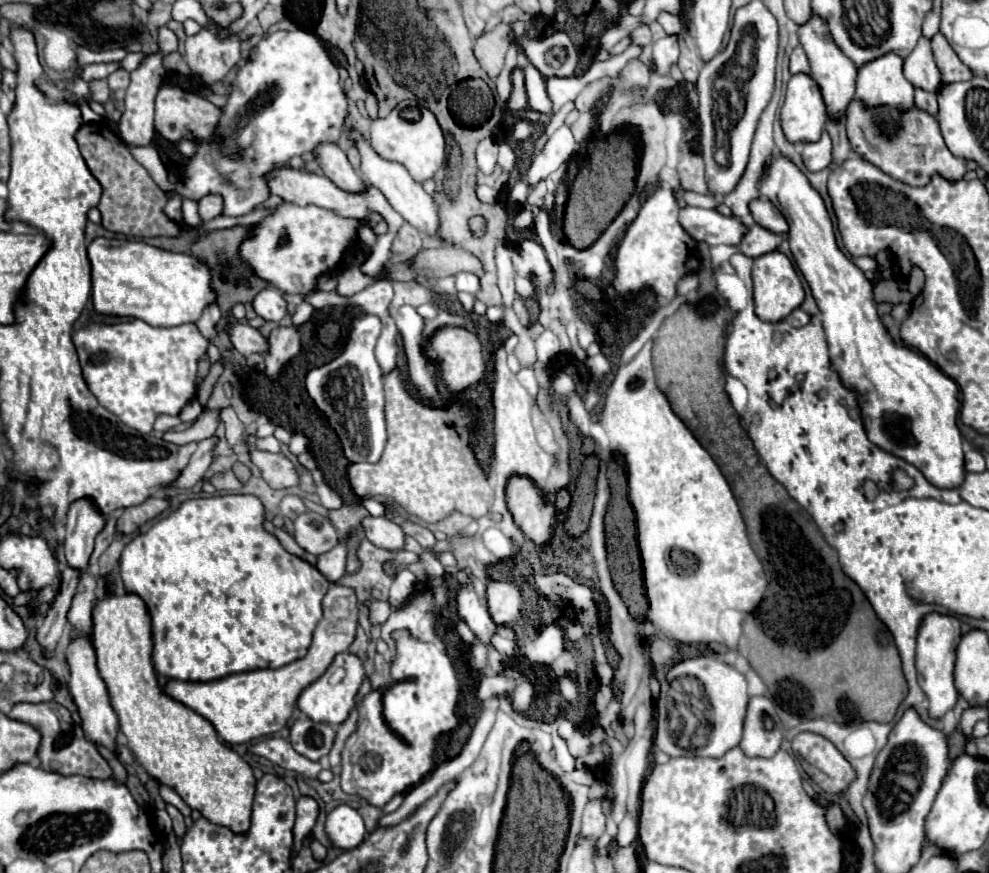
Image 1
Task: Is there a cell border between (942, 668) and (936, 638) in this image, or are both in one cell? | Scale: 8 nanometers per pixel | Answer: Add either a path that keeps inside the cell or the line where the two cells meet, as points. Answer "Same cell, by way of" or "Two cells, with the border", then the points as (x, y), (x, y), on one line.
Same cell, by way of (937, 654)

